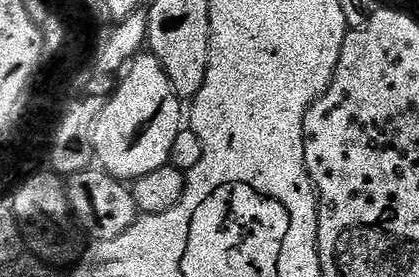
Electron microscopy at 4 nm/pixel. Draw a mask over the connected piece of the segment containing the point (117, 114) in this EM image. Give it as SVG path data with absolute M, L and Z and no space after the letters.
M136 55L131 58L126 69L127 74L123 78L122 76L118 78L119 86L117 86L117 81L113 92L102 102L94 118L95 130L91 136L91 142L95 148L94 160L101 166L103 172L118 177L124 183L133 183L141 175L149 175L149 171L157 171L169 164L173 151L173 139L177 139L179 130L185 121L185 109L184 106L183 109L179 106L181 98L175 92L169 75L165 75L156 57Z

